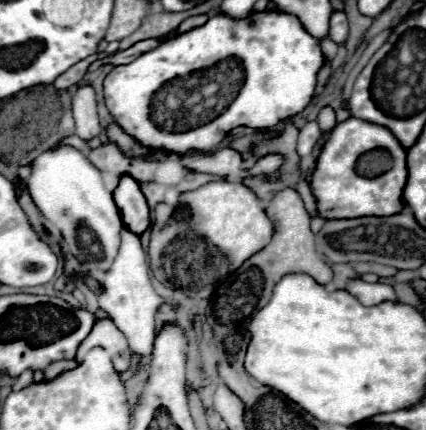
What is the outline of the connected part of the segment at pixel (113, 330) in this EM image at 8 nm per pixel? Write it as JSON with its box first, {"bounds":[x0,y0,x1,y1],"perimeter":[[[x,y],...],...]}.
{"bounds":[75,318,131,372],"perimeter":[[[109,318],[97,320],[91,334],[81,342],[75,360],[81,362],[85,358],[85,354],[95,346],[101,346],[101,348],[109,350],[109,354],[113,354],[113,366],[117,372],[125,372],[131,366],[131,352],[129,352],[125,334]]]}

